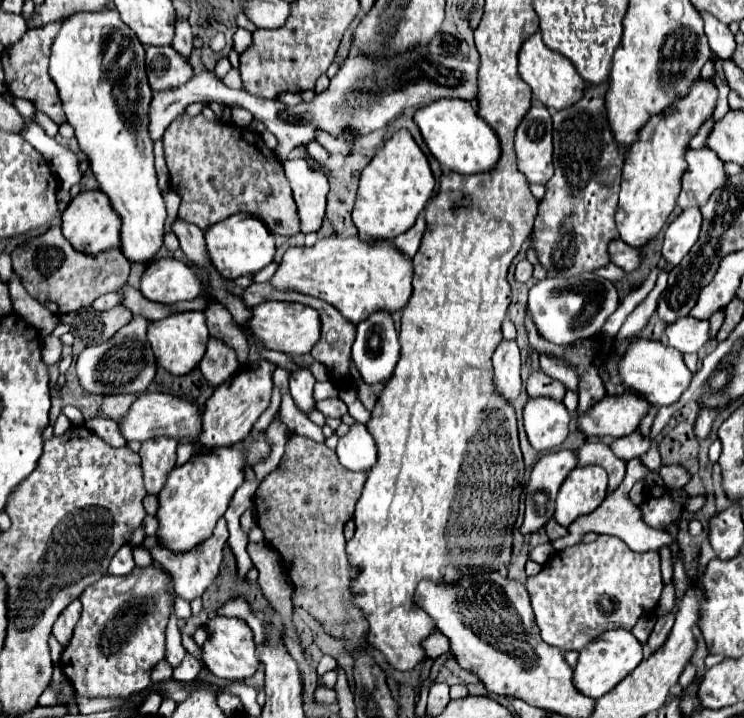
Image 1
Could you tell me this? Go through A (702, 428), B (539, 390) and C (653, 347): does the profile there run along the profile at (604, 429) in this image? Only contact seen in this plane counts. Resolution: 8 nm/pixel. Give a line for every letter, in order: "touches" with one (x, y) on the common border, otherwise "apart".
A: apart
B: apart
C: touches (639, 395)

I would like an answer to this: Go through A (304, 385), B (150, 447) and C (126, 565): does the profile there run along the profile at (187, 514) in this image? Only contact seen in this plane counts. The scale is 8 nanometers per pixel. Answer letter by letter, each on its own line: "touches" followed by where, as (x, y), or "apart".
A: apart
B: touches (166, 480)
C: apart

